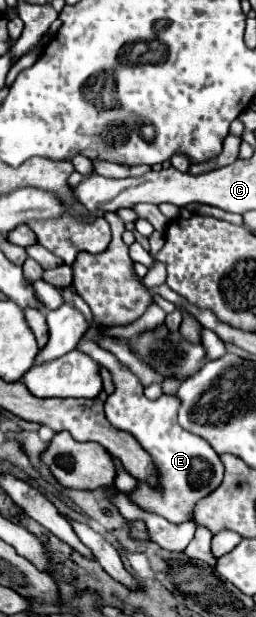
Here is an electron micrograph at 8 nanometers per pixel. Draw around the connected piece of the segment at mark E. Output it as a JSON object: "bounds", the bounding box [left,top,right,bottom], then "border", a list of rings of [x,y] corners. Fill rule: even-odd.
{"bounds":[78,341,224,523],"border":[[[82,341],[82,343],[78,343],[78,349],[86,355],[90,355],[96,363],[102,363],[106,369],[110,369],[116,389],[104,403],[106,419],[114,427],[118,427],[122,431],[130,431],[132,435],[142,433],[142,435],[134,435],[134,437],[138,439],[138,443],[142,443],[144,451],[150,451],[150,457],[154,459],[154,465],[158,467],[158,475],[162,475],[162,491],[154,491],[154,487],[142,487],[142,483],[138,483],[136,489],[132,493],[128,493],[128,497],[142,511],[156,513],[156,515],[168,519],[170,523],[188,521],[194,505],[200,499],[204,499],[206,495],[210,495],[210,491],[214,491],[222,483],[224,465],[222,465],[218,453],[210,447],[210,443],[206,443],[206,439],[202,439],[194,433],[188,433],[178,425],[178,407],[180,407],[178,397],[164,395],[158,401],[150,401],[144,397],[144,393],[142,393],[144,387],[140,385],[140,381],[110,351],[102,349],[94,341]]]}

